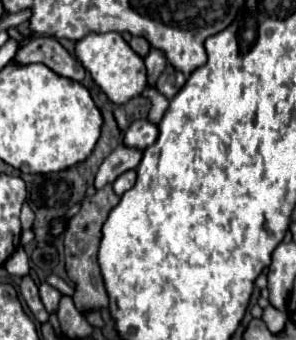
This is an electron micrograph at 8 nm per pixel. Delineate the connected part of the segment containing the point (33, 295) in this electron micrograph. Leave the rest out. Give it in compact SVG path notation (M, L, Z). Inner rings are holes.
M25 276L25 278L23 278L23 282L21 282L21 294L23 294L23 298L25 298L25 302L27 302L29 310L33 312L35 320L45 322L45 320L49 318L49 314L47 314L47 310L45 310L43 302L41 302L41 298L39 298L37 284L31 280L31 276Z

